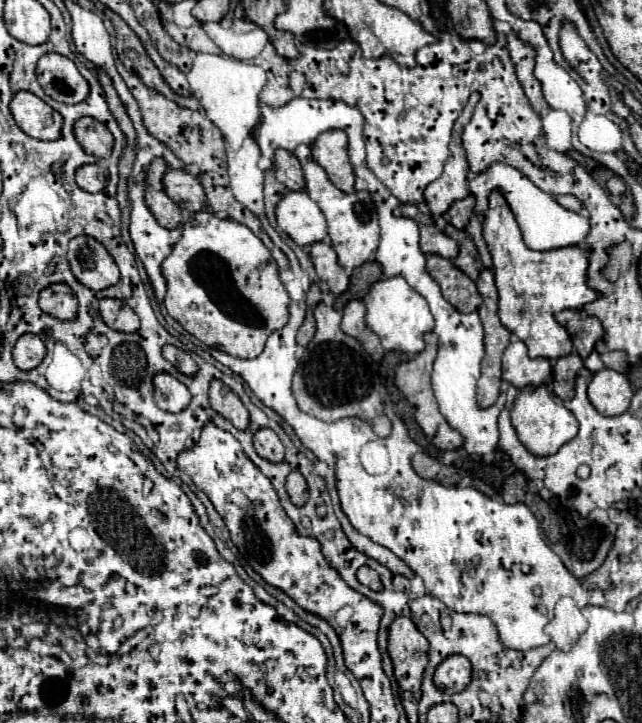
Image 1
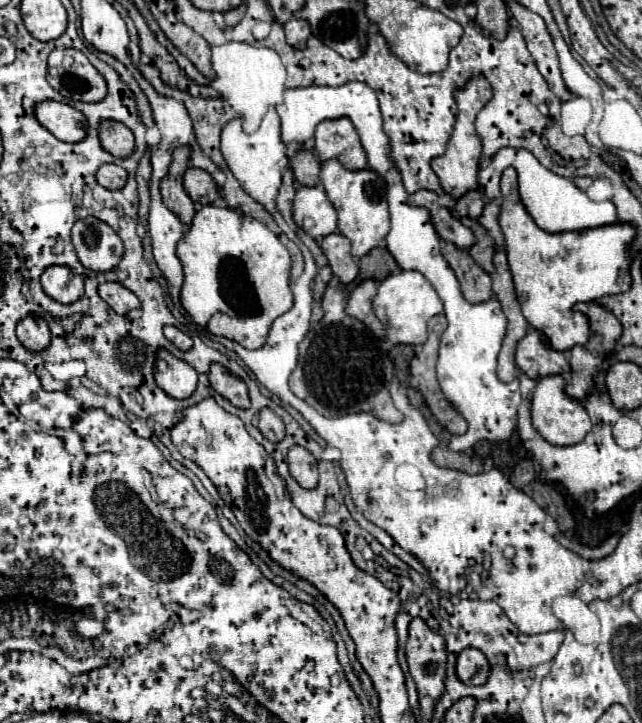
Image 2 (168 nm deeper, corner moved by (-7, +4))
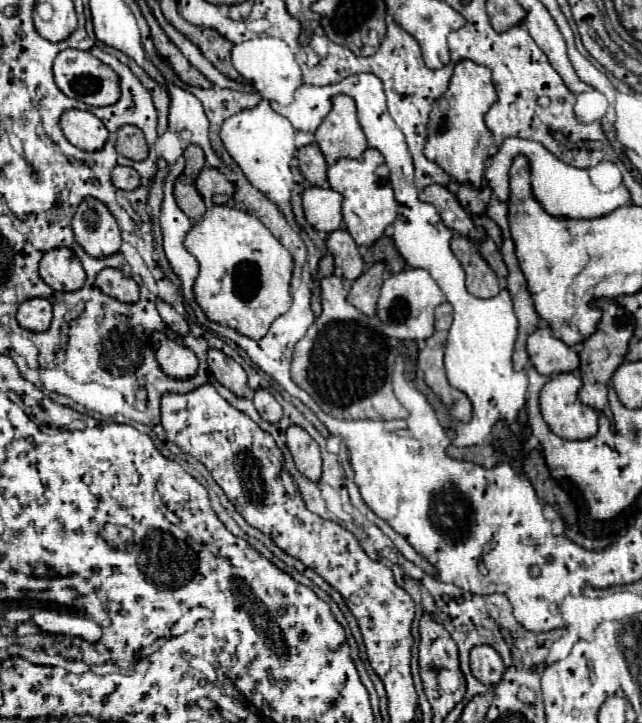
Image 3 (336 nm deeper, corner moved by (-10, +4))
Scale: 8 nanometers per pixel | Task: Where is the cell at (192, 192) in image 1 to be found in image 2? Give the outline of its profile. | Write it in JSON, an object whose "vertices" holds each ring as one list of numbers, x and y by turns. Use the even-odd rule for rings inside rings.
{"vertices":[[187,167,183,175,183,187,197,205,211,205,219,197,219,187,213,177,197,167]]}

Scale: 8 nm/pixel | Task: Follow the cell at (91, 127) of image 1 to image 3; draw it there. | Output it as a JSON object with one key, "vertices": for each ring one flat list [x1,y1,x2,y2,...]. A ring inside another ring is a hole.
{"vertices":[[124,125,118,131,116,151,132,161,144,161,148,157,148,145,146,145,144,133,134,125]]}

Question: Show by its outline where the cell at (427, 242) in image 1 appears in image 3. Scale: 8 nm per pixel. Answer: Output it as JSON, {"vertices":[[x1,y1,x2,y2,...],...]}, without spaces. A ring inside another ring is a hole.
{"vertices":[[430,185,420,193,420,199,426,201,426,203,432,203,438,209,444,225,450,227,452,231,466,235,466,237,472,233,474,221,470,219,466,209,462,209,456,195,452,191,448,191,448,187]]}

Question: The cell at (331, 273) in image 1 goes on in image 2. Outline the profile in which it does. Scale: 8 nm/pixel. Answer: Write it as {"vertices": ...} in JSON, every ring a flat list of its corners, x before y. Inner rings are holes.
{"vertices":[[331,233,323,237,321,249,329,259,329,267,333,269,333,275,341,283,351,283,357,277,357,261,349,253,351,243,347,241,347,237,343,237,341,233]]}

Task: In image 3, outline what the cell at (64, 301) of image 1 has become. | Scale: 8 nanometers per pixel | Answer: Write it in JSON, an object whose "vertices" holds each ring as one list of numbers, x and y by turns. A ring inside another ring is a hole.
{"vertices":[[58,247,42,255,40,277,54,291,76,291,84,285,86,273,82,269,82,263,70,249]]}

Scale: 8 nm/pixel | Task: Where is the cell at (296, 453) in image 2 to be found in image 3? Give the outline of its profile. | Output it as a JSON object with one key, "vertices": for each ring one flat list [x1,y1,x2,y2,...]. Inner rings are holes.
{"vertices":[[298,425,286,429,286,445,294,457,294,463,302,475,318,481,322,475,322,457,318,443]]}

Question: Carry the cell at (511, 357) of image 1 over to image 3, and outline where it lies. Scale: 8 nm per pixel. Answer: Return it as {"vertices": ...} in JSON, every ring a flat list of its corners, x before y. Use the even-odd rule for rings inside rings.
{"vertices":[[550,327,536,329,528,337,528,355,542,375,558,375,558,373,572,373,580,367,580,357,572,347,554,339]]}

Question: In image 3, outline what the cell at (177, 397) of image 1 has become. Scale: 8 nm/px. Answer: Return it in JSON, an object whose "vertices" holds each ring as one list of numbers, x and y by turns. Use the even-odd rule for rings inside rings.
{"vertices":[[152,333,152,347,162,371,174,379,188,379,198,369,198,359,192,349,176,343,164,333]]}

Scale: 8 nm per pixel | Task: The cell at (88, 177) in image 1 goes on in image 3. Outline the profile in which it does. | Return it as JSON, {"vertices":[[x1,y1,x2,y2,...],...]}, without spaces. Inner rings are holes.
{"vertices":[[116,167,116,169,112,171,112,183,114,183,118,189,134,191,134,189,140,185,140,175,138,175,132,167]]}

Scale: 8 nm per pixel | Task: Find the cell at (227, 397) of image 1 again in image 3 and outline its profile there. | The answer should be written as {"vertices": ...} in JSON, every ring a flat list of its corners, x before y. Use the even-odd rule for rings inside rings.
{"vertices":[[218,349,208,351,208,367,216,381,220,381,224,387,228,387,232,393,242,397,248,389,246,385,246,371,240,363,236,363,232,357,224,355]]}

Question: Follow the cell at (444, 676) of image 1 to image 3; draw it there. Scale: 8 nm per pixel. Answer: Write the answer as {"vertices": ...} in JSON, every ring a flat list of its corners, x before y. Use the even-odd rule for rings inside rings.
{"vertices":[[478,645,470,651,470,669,484,685,498,685,504,673,504,663,494,647]]}

